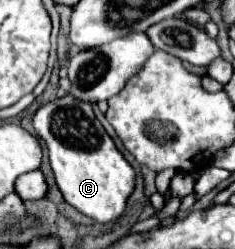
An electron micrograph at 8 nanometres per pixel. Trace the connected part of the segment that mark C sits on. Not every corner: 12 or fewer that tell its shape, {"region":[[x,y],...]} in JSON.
{"region":[[73,96],[41,106],[65,202],[117,220],[137,172]]}

